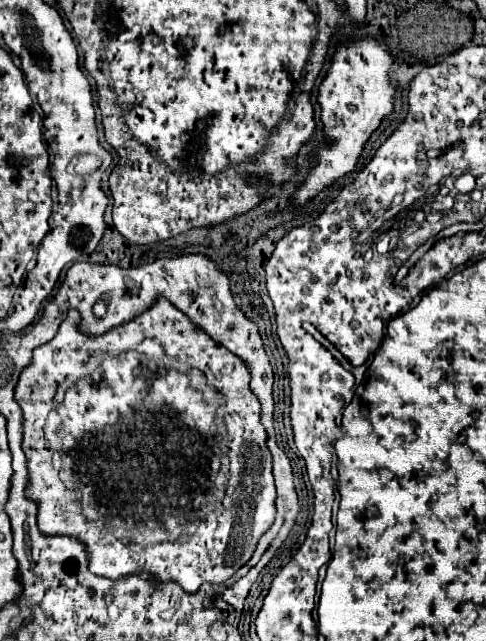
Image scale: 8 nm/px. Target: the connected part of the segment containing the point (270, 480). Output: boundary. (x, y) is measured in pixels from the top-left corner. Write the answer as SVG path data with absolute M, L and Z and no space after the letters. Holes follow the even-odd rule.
M156 299L148 311L142 311L136 319L124 323L124 327L106 331L104 335L84 335L84 331L80 331L80 315L70 311L56 337L36 347L32 363L22 369L14 389L16 403L24 415L22 449L28 459L25 493L38 507L38 527L42 535L68 535L80 539L90 555L88 569L112 581L134 573L148 573L158 583L178 583L186 593L196 593L202 583L222 585L250 561L258 539L272 527L276 517L272 453L266 445L268 435L260 423L260 401L252 395L250 379L248 365L238 355L220 347L220 343L200 331L200 327L168 303L168 299ZM144 337L152 337L158 343L152 339L142 341ZM84 361L88 362L74 377L78 381L66 389L62 403L56 407L54 389L58 381L68 377L74 367ZM192 367L204 369L208 385L216 385L224 393L228 405L224 415L222 393L205 385L204 373ZM55 442L62 445L62 467L72 471L72 479L66 483L60 481L58 473L52 469L55 452L52 443ZM213 501L222 501L224 507L216 507ZM96 523L104 523L112 533Z

